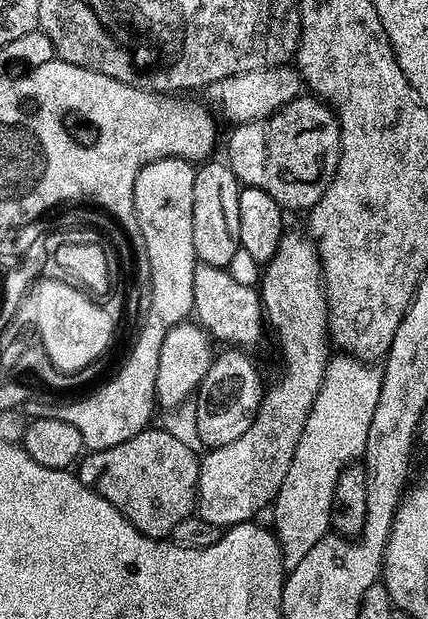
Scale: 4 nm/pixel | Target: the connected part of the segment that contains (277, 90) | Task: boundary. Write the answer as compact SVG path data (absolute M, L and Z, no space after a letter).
M289 64L272 65L265 69L249 69L247 73L238 73L235 77L213 81L211 85L205 86L204 101L223 122L230 121L231 126L236 126L271 117L277 109L299 96L303 89L302 78L298 76L297 68Z

